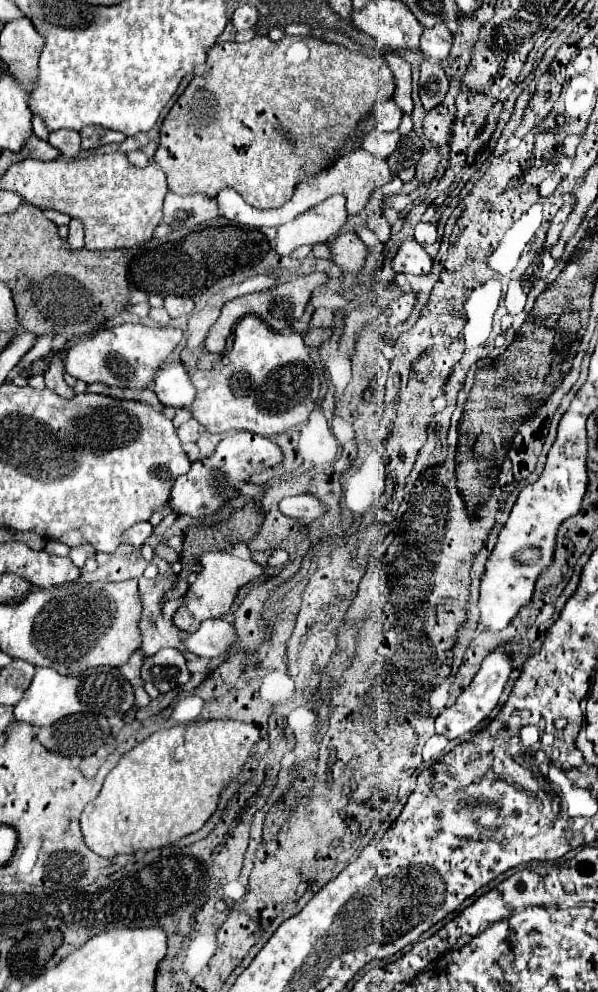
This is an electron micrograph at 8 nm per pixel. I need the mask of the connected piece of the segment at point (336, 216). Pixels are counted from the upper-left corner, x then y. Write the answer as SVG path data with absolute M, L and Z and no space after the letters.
M335 194L319 206L277 228L277 252L289 256L295 248L305 244L319 244L333 238L347 220L345 198Z

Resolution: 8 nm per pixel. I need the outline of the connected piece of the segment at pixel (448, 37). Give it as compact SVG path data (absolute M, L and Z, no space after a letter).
M441 22L435 28L425 28L421 36L421 50L431 62L441 62L449 56L453 44L453 32Z

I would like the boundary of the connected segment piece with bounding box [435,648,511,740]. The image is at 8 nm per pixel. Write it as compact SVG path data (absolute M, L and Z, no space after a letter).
M497 648L495 652L491 652L491 654L485 658L485 662L483 662L481 670L477 672L477 676L473 678L473 682L457 696L455 706L445 708L445 710L437 716L437 720L435 720L437 734L441 734L441 736L453 740L453 738L457 738L457 736L463 736L463 734L471 732L471 730L473 730L481 720L485 720L485 718L491 714L491 710L497 706L499 696L501 696L501 692L503 692L503 688L505 688L505 682L507 682L509 674L511 674L509 654L507 654L503 648Z

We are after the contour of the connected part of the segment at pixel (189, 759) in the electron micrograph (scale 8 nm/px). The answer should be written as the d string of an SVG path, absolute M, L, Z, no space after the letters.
M197 720L151 734L119 760L119 764L107 774L99 796L85 806L81 814L85 844L95 854L113 858L117 854L155 850L197 832L217 810L223 788L243 770L259 740L261 734L257 726L235 720Z

